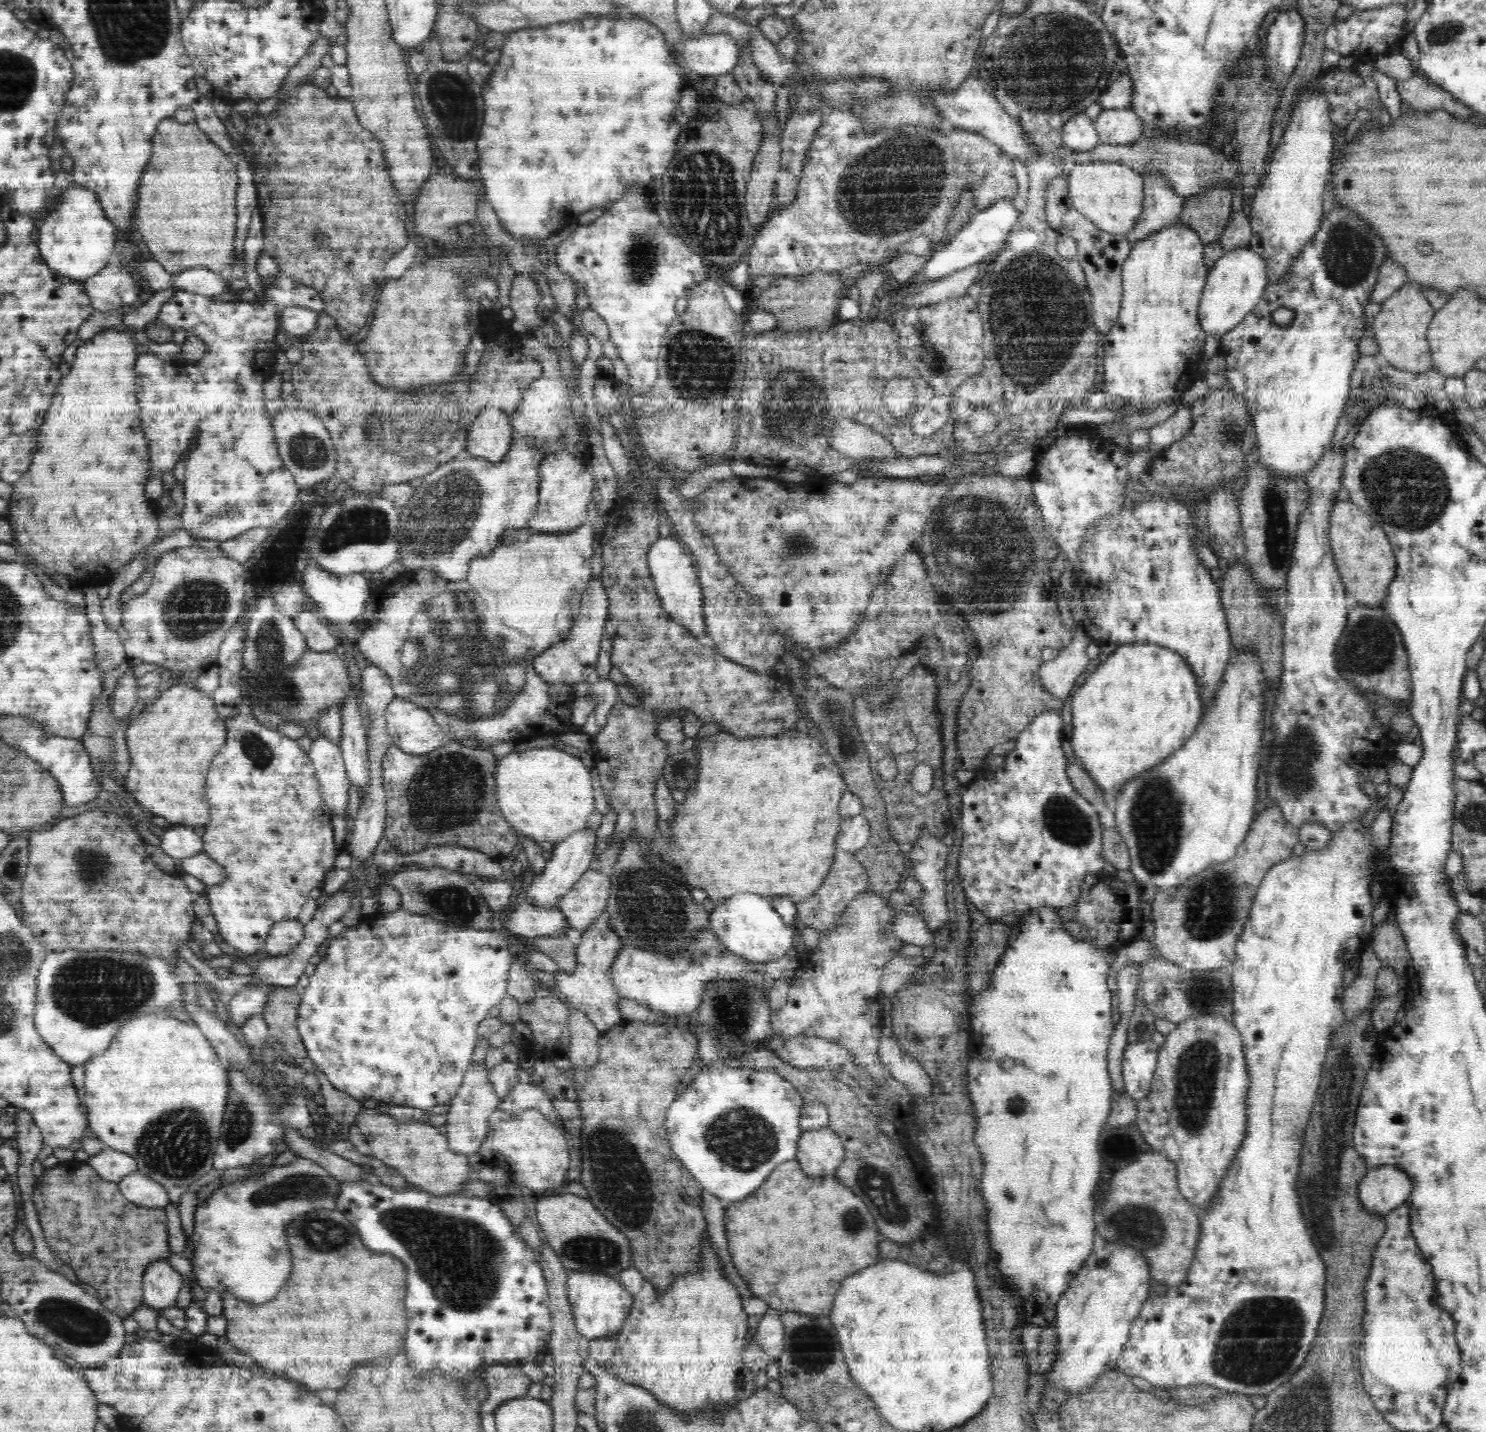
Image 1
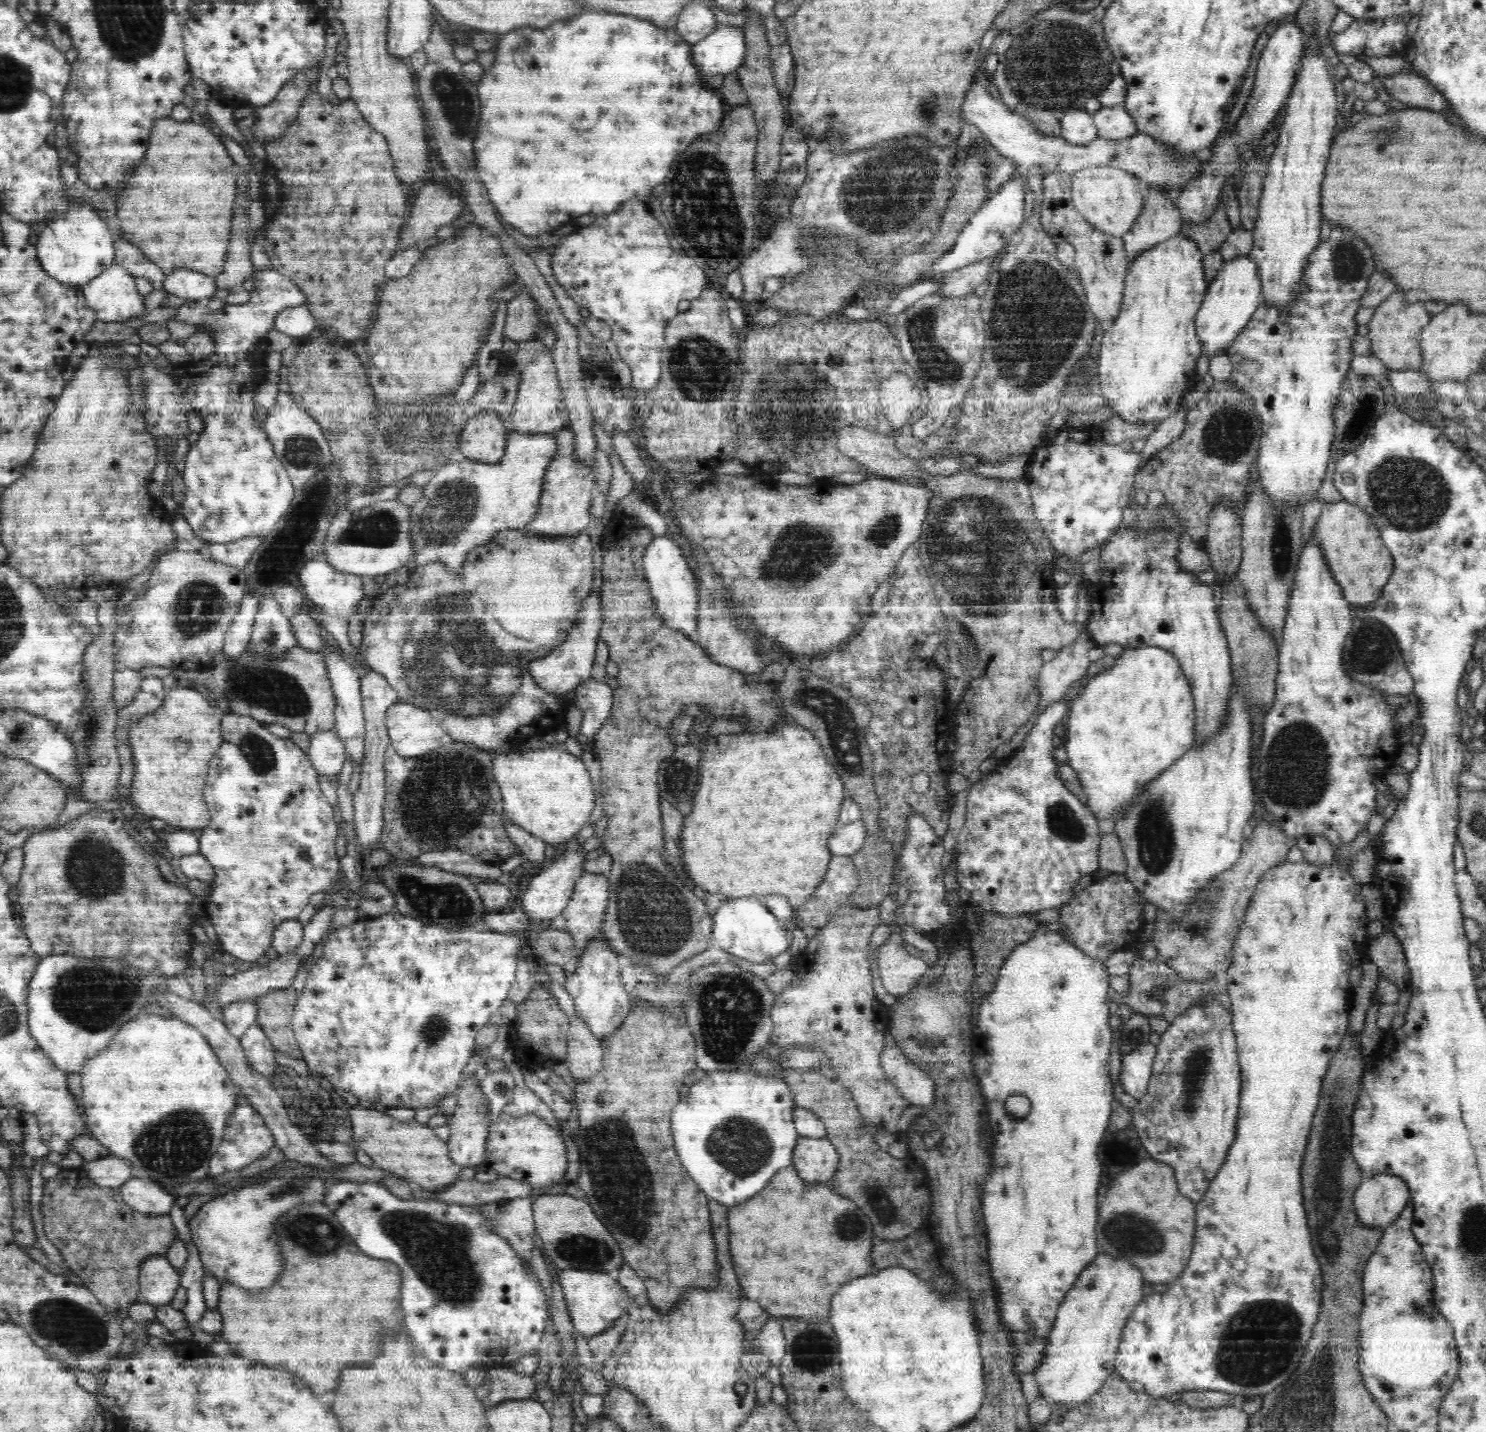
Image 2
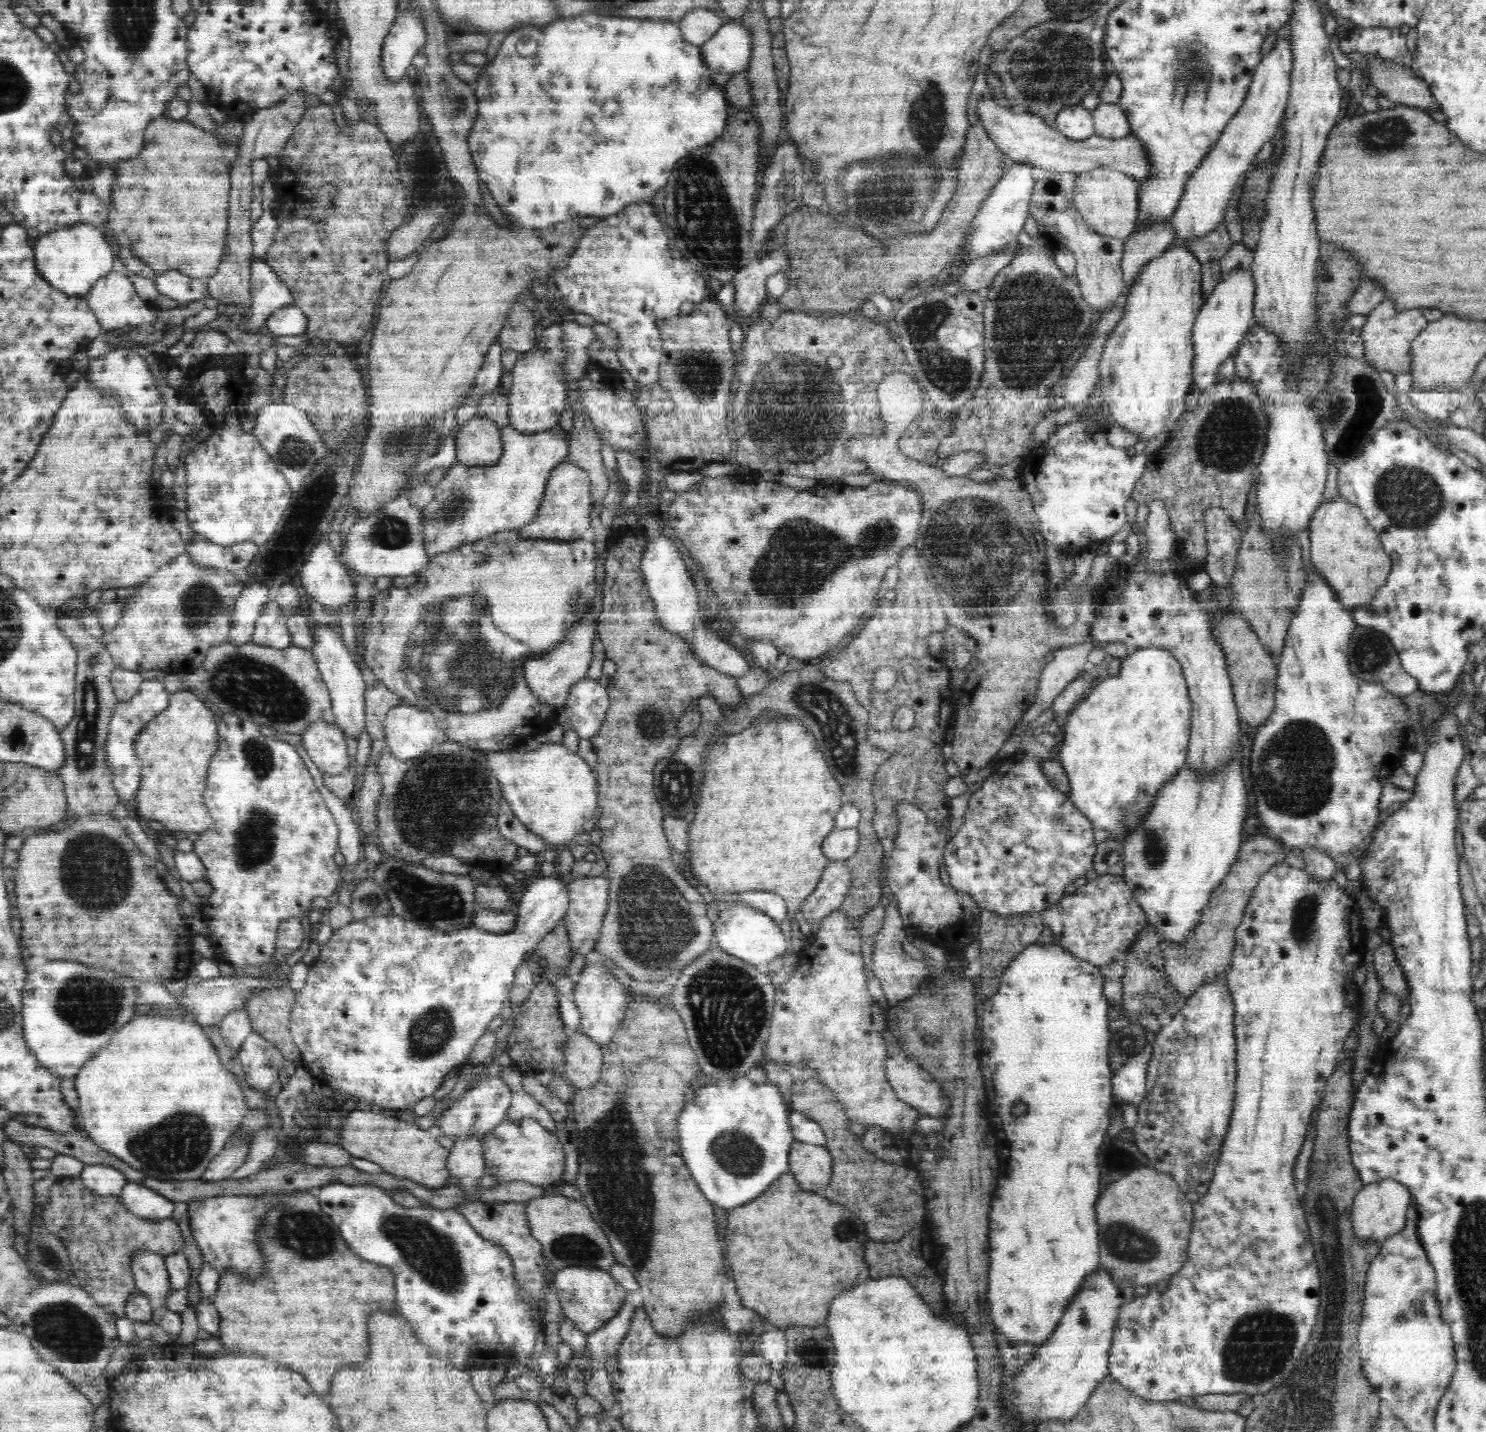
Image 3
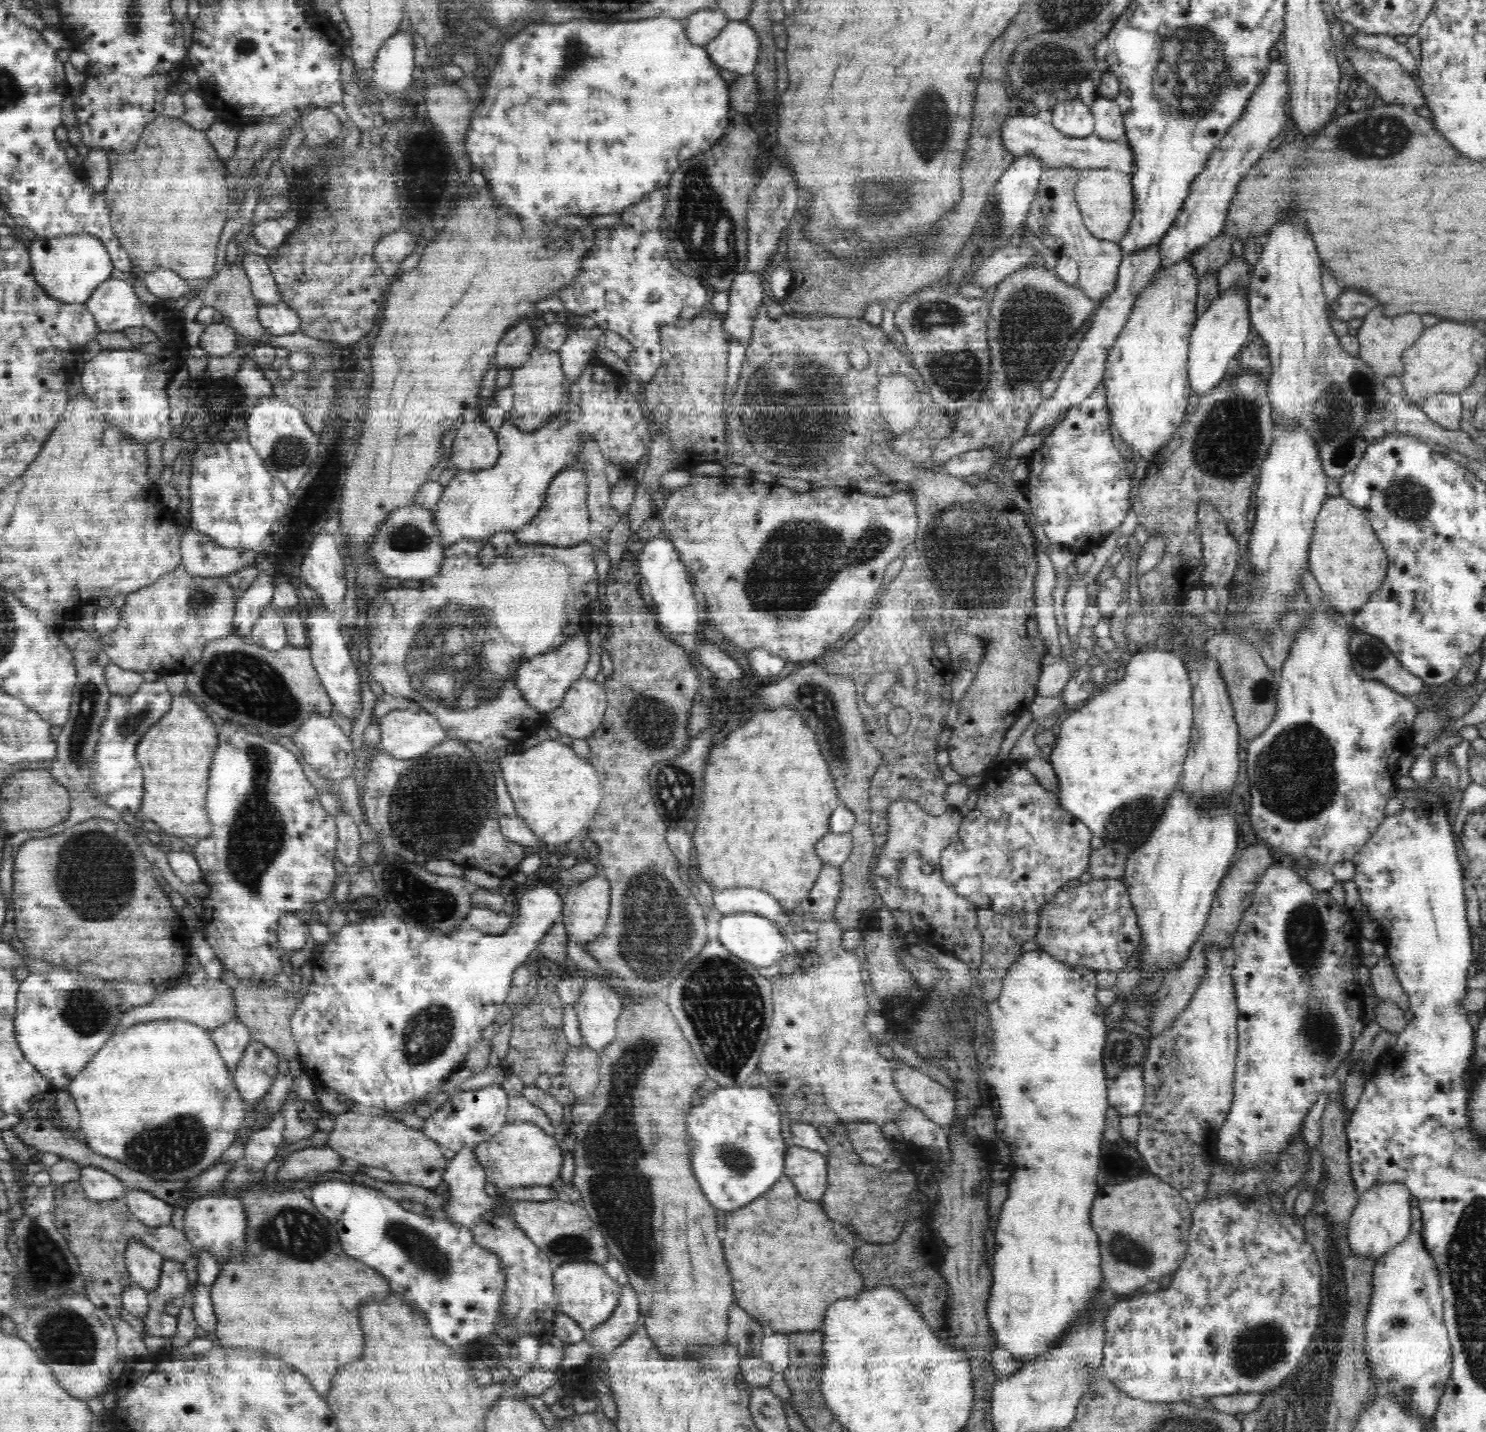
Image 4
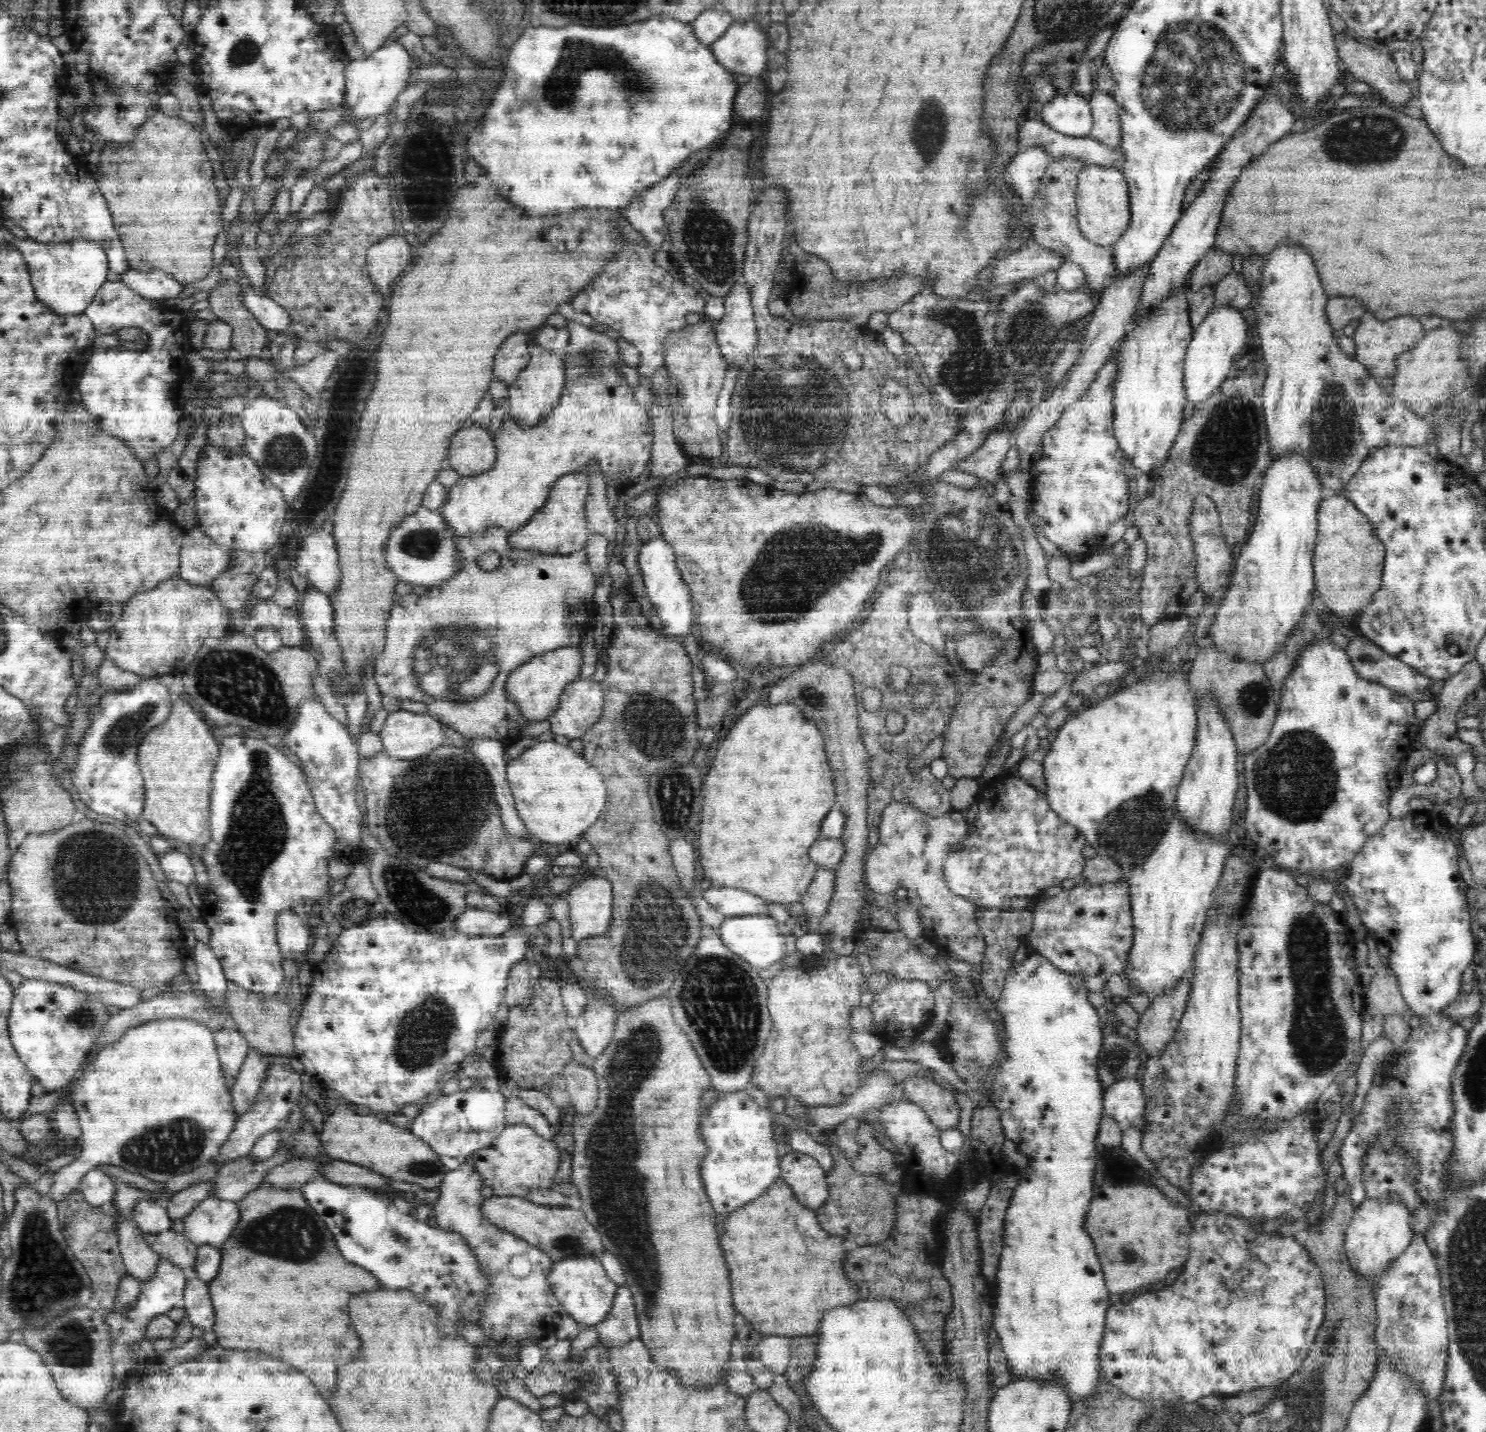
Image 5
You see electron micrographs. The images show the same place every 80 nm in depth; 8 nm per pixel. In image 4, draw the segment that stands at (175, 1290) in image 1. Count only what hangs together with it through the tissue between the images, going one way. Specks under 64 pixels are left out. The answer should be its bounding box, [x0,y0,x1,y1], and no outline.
[125,1242,164,1293]

